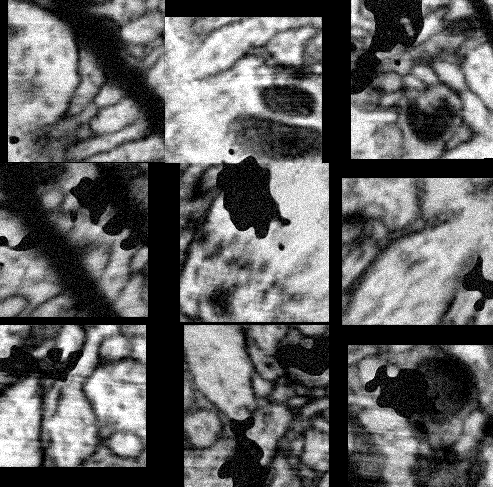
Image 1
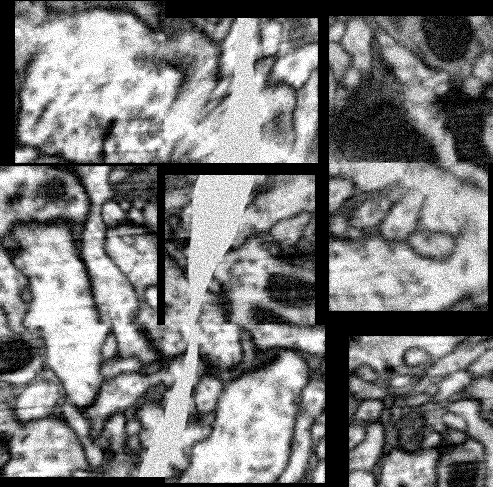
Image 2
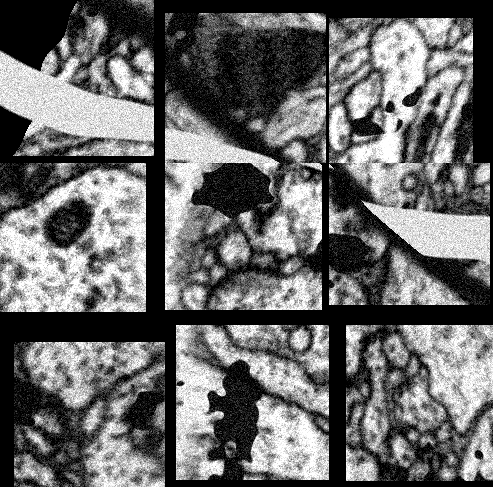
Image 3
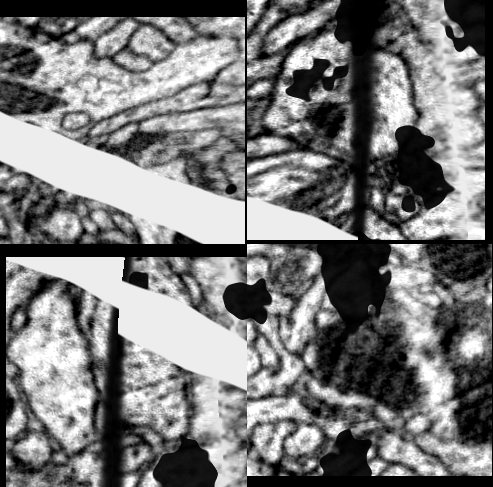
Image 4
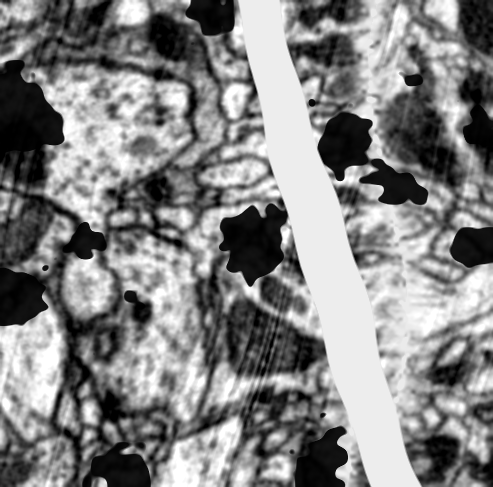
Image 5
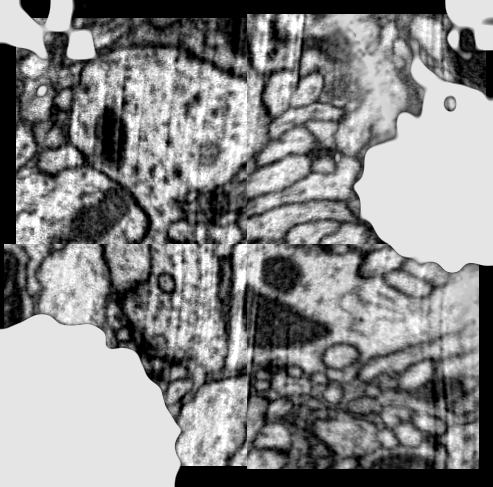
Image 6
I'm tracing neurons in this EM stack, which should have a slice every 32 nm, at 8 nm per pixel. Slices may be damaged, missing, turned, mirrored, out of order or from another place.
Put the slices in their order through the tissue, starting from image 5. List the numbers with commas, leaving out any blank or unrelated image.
5, 6, 4, 1, 2, 3

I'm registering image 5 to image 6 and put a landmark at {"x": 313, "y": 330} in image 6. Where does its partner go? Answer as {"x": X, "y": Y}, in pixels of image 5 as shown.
{"x": 310, "y": 350}

